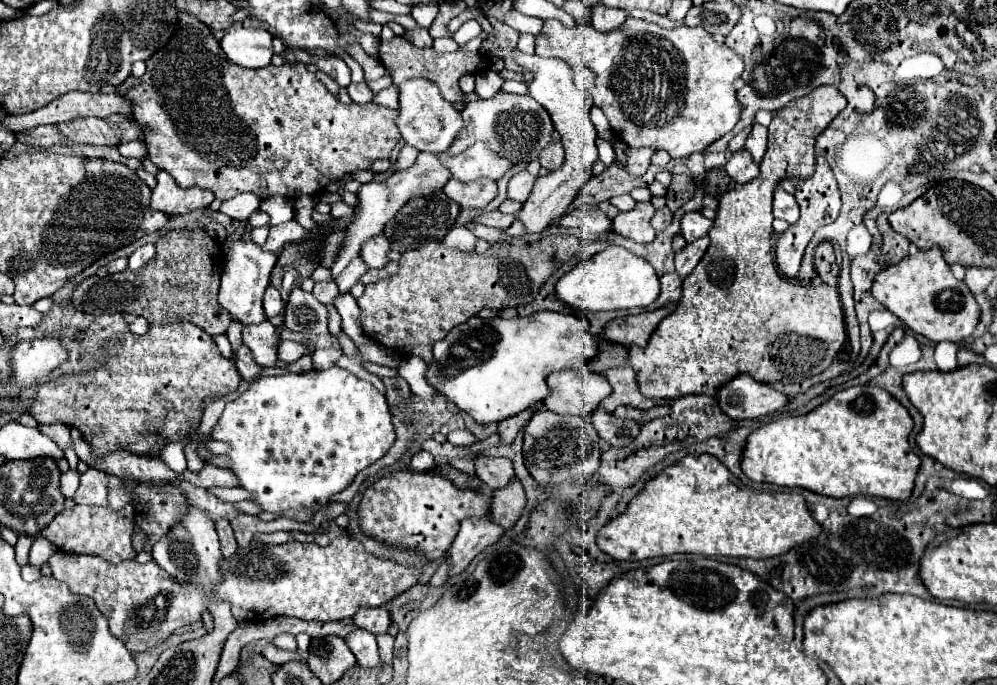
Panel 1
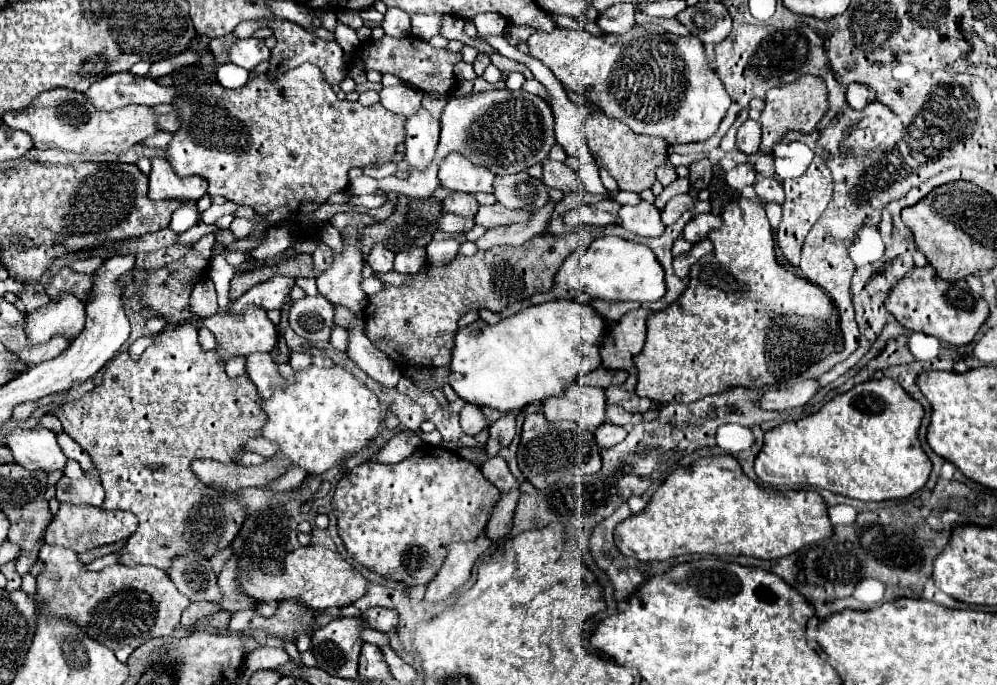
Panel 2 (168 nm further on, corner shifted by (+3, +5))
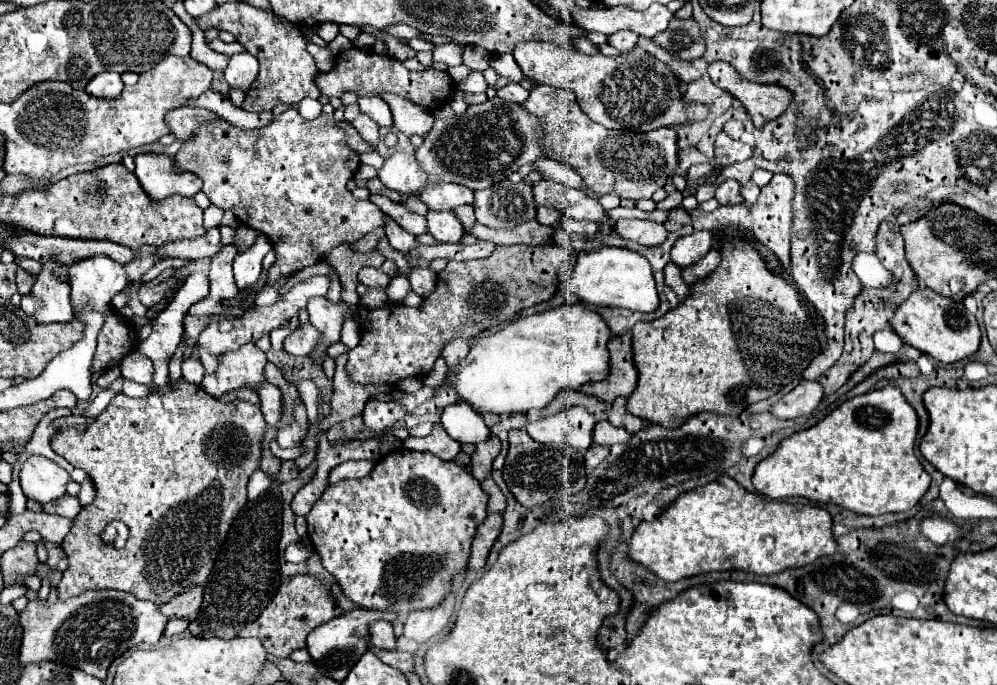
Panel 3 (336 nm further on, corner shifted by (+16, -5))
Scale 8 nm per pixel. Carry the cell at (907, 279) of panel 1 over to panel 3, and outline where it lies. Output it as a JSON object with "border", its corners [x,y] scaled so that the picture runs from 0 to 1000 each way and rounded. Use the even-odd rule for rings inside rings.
{"border":[[[929,419],[915,428],[915,434],[911,434],[911,439],[901,448],[893,474],[909,504],[919,507],[927,518],[933,518],[945,530],[971,524],[983,507],[983,477],[979,463],[965,442],[941,431]]]}

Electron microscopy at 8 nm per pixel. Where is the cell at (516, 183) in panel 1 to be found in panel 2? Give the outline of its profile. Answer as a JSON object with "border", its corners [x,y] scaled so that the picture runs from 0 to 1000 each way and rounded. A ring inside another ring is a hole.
{"border":[[[527,250],[517,255],[503,255],[496,261],[496,288],[501,296],[511,305],[539,305],[545,302],[551,291],[547,270],[541,261],[535,261]]]}

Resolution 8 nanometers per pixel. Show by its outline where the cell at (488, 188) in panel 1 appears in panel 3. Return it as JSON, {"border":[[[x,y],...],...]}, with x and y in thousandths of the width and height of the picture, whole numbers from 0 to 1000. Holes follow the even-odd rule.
{"border":[[[429,308],[429,340],[441,355],[459,355],[463,349],[463,326],[453,308]]]}

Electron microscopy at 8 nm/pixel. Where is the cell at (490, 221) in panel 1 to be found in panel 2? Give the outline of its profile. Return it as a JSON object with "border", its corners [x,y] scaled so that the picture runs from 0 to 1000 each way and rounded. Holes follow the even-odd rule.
{"border":[[[496,296],[492,302],[480,302],[476,314],[476,326],[484,328],[488,334],[494,334],[498,328],[511,328],[511,326],[527,326],[531,320],[529,308],[523,305],[509,305],[503,296]]]}

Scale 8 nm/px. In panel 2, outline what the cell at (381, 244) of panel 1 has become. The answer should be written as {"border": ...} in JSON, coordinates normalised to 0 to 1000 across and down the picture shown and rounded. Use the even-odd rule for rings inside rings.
{"border":[[[376,355],[372,361],[372,369],[368,372],[368,384],[374,390],[374,396],[382,396],[382,399],[394,393],[394,378],[396,378],[396,369],[392,369],[382,355]]]}

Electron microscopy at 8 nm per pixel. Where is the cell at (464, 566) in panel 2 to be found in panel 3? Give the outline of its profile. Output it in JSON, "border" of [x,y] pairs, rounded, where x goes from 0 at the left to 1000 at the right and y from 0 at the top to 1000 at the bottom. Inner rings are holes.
{"border":[[[451,866],[449,874],[445,874],[445,880],[433,892],[413,892],[405,909],[405,927],[419,942],[429,939],[433,930],[441,927],[447,918],[453,892],[455,866]]]}

